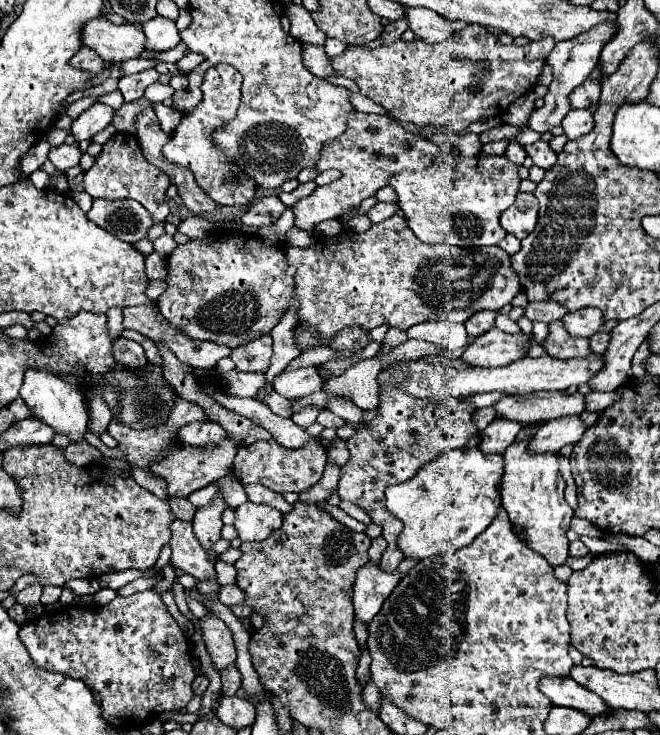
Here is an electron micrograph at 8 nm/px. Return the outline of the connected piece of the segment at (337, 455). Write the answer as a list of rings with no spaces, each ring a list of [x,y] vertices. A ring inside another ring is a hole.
[[[336,439],[336,443],[332,445],[332,447],[328,447],[326,449],[328,451],[328,463],[334,463],[334,465],[344,465],[348,459],[350,459],[350,453],[348,453],[348,449],[346,449],[346,443],[342,443],[342,441],[338,441]]]

